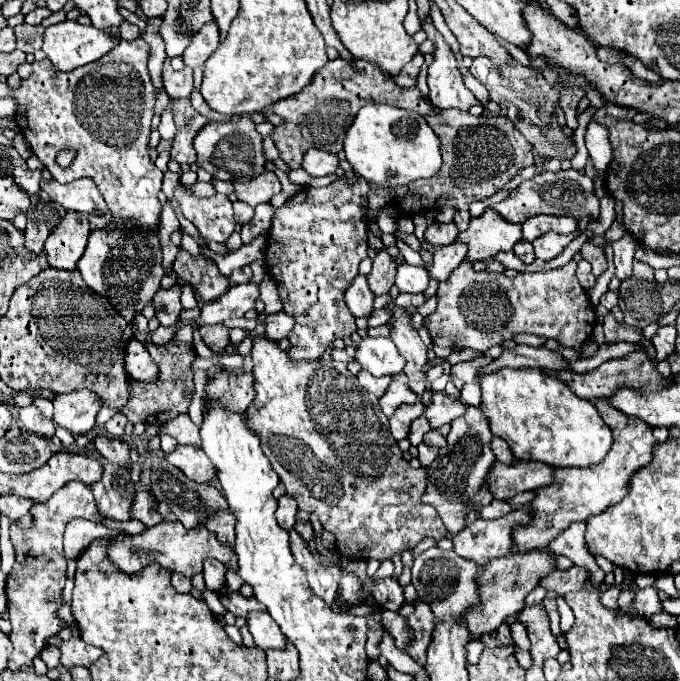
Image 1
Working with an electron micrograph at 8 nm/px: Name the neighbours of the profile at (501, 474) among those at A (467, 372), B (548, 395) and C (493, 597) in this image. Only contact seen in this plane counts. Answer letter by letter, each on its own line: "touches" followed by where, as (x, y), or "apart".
A: apart
B: touches (536, 460)
C: apart

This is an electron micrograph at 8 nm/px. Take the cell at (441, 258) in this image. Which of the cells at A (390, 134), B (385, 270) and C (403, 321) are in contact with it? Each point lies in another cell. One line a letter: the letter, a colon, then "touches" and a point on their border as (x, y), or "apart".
A: apart
B: apart
C: apart

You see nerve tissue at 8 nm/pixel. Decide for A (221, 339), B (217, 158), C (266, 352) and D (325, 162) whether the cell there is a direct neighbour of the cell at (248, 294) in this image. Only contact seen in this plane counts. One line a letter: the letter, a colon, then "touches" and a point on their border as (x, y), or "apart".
A: touches (210, 324)
B: apart
C: apart
D: apart

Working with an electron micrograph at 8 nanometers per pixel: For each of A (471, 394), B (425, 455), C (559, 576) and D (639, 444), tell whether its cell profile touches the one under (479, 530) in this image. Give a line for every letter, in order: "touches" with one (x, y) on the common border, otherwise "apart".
A: apart
B: apart
C: apart
D: touches (515, 527)

